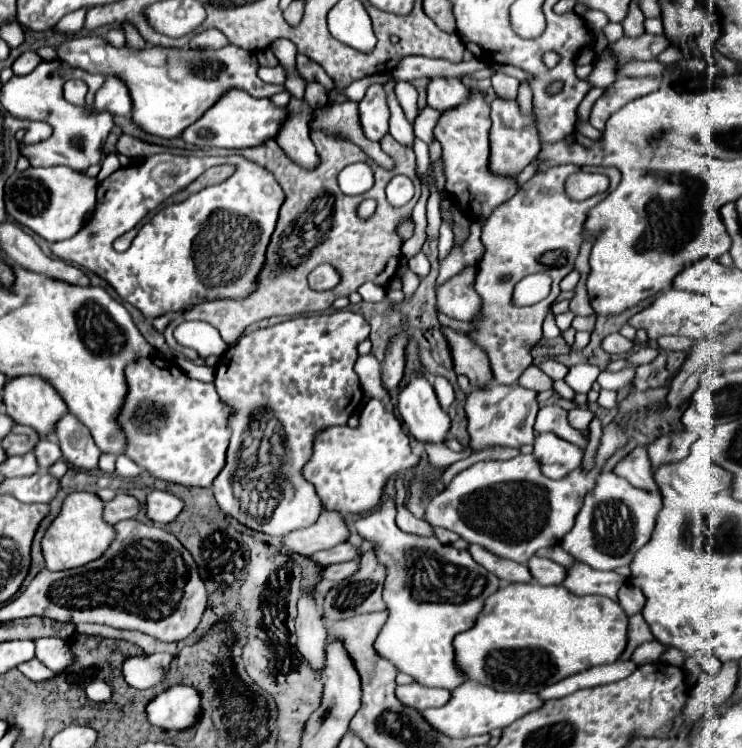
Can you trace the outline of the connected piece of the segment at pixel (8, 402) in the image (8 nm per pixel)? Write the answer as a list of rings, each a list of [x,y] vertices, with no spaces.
[[[19,376],[19,378],[7,380],[7,386],[3,388],[3,404],[13,422],[33,428],[43,438],[51,438],[55,432],[57,420],[61,420],[61,416],[69,412],[61,396],[55,392],[55,388],[51,388],[49,382],[37,376]]]

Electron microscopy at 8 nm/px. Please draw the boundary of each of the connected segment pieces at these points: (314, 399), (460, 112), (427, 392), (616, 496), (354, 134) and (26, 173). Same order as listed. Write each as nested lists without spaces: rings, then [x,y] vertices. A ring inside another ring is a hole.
[[[337,310],[331,314],[298,316],[271,328],[245,334],[219,358],[215,388],[221,400],[235,408],[235,416],[231,418],[233,436],[227,450],[227,464],[213,482],[213,494],[223,514],[269,536],[287,536],[289,532],[307,528],[317,520],[321,514],[321,500],[317,498],[315,488],[301,478],[301,468],[311,458],[313,436],[327,426],[347,424],[347,418],[361,406],[363,390],[353,366],[357,360],[357,344],[367,336],[369,324],[363,316],[349,310]],[[257,412],[271,412],[285,428],[281,500],[265,524],[241,514],[239,504],[234,500],[232,484],[243,448],[241,436],[243,432],[249,432],[249,424],[257,420]]]
[[[471,92],[467,104],[443,112],[437,126],[435,138],[443,146],[443,174],[445,174],[445,190],[453,190],[457,206],[475,220],[487,220],[487,216],[513,194],[517,194],[519,184],[517,176],[511,174],[493,174],[489,168],[489,104],[483,100],[479,92]]]
[[[417,376],[405,386],[399,394],[397,408],[415,440],[443,444],[449,438],[449,416],[439,406],[439,400],[425,376]]]
[[[599,474],[597,486],[585,496],[585,504],[577,514],[575,526],[563,536],[561,548],[577,562],[585,562],[595,570],[615,570],[619,566],[629,566],[637,550],[651,540],[659,512],[661,494],[633,488],[627,480],[615,474]]]
[[[346,101],[345,105],[333,105],[332,109],[324,109],[324,106],[315,109],[309,127],[311,130],[323,130],[328,134],[349,138],[363,152],[367,152],[367,156],[373,158],[377,164],[381,164],[383,168],[393,168],[393,160],[389,160],[389,156],[381,152],[379,142],[365,138],[357,102]]]
[[[67,166],[51,168],[27,168],[15,172],[5,184],[5,210],[21,226],[31,228],[35,234],[47,242],[57,242],[71,238],[87,222],[95,208],[95,188],[97,180],[75,172]]]

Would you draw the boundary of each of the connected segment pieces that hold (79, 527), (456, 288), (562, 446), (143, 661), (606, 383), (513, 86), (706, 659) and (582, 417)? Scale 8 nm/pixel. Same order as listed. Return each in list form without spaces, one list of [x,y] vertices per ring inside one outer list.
[[[73,492],[63,500],[57,518],[49,524],[41,540],[47,570],[67,570],[83,566],[99,558],[109,548],[115,538],[115,532],[109,524],[101,520],[101,510],[103,502],[91,492]]]
[[[463,268],[447,282],[437,286],[437,310],[455,320],[473,320],[479,314],[481,300],[473,290],[477,268]]]
[[[543,432],[535,438],[533,456],[541,464],[541,472],[547,478],[563,478],[581,464],[583,450],[559,436],[553,436],[551,432]]]
[[[151,654],[151,656],[135,656],[125,660],[125,680],[129,686],[145,690],[155,686],[163,672],[171,664],[169,654]]]
[[[623,368],[619,372],[601,372],[597,376],[597,382],[599,382],[601,388],[615,390],[617,392],[617,390],[625,388],[627,384],[631,384],[633,382],[633,376],[635,376],[635,370],[633,368]]]
[[[497,72],[491,76],[491,84],[493,84],[493,90],[497,92],[499,98],[505,98],[505,100],[515,100],[517,98],[517,88],[519,88],[519,80],[517,78],[511,78],[503,72]]]
[[[703,654],[697,658],[699,660],[699,666],[707,672],[707,674],[717,674],[721,670],[721,662],[717,660],[717,656],[713,654]]]
[[[575,406],[575,408],[569,410],[569,422],[571,422],[571,426],[575,426],[575,428],[581,428],[581,430],[587,428],[589,422],[591,422],[591,418],[593,418],[593,412],[589,412],[587,408]]]

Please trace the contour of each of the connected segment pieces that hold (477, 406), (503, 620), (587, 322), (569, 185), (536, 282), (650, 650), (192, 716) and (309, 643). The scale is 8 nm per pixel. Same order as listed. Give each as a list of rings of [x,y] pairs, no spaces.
[[[491,382],[487,388],[473,390],[467,396],[465,404],[467,412],[467,432],[469,432],[469,448],[473,454],[483,452],[493,446],[505,446],[505,448],[521,448],[525,444],[533,444],[533,424],[535,416],[539,412],[539,404],[535,400],[533,390],[525,390],[519,384],[513,386],[499,386],[497,382]]]
[[[503,584],[489,600],[477,618],[475,626],[457,634],[453,640],[457,668],[465,672],[465,680],[491,686],[501,692],[539,692],[571,674],[599,664],[611,664],[619,658],[627,644],[627,614],[623,608],[605,596],[573,596],[563,586]]]
[[[591,315],[588,317],[583,317],[583,316],[576,316],[573,321],[571,326],[576,330],[576,331],[593,331],[595,327],[595,322],[596,322],[596,317],[597,315]]]
[[[577,172],[565,180],[565,192],[573,200],[585,200],[609,188],[609,178],[603,174],[585,174]]]
[[[545,273],[526,276],[515,285],[512,301],[517,306],[533,305],[549,295],[551,283]]]
[[[653,640],[653,642],[645,642],[641,646],[637,646],[637,650],[631,654],[631,662],[635,662],[637,666],[647,664],[647,662],[657,662],[657,658],[663,652],[663,644]]]
[[[173,686],[147,706],[147,722],[163,730],[185,730],[199,718],[199,694],[191,686]]]
[[[305,592],[299,600],[299,616],[295,620],[295,650],[309,664],[313,672],[325,668],[325,648],[327,634],[321,620],[321,608],[311,600],[311,594]]]

